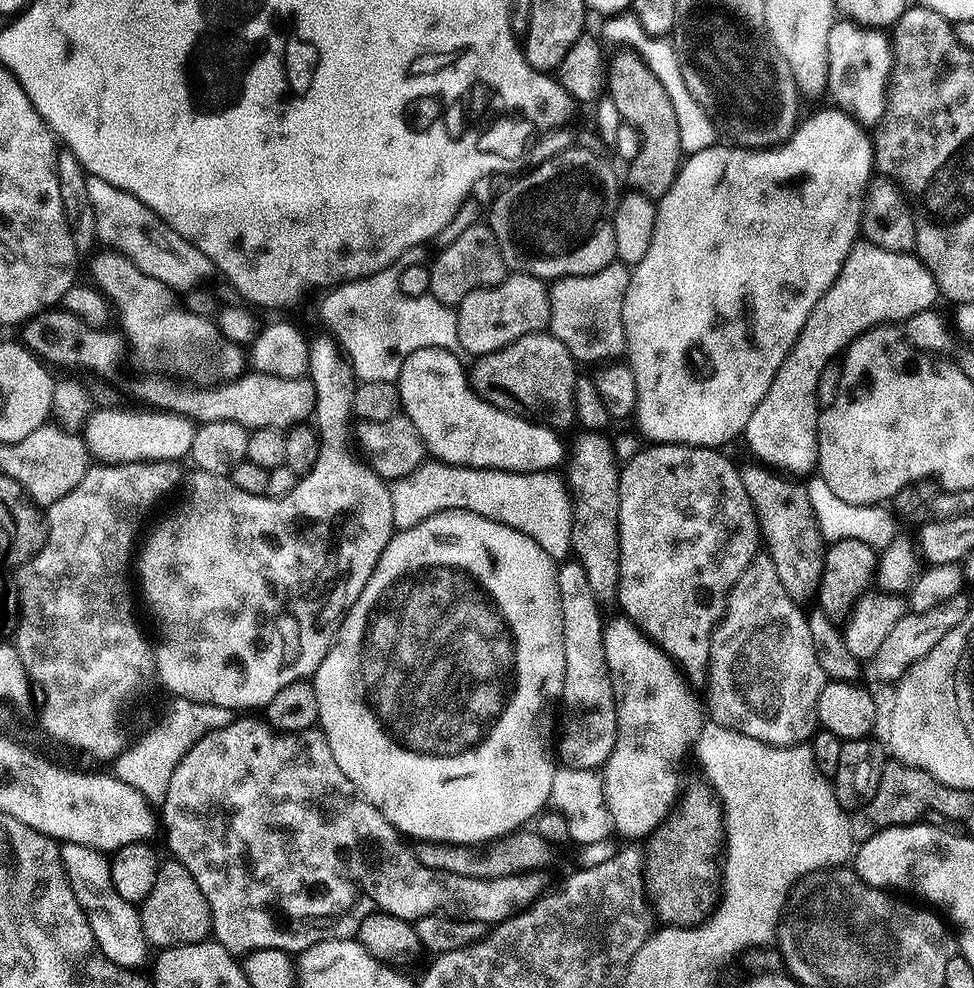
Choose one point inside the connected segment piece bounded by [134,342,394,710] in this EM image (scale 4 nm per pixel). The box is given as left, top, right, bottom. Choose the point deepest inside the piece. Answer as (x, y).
(248, 592)

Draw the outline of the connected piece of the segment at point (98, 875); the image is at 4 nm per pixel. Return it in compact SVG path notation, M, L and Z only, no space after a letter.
M64 844L62 855L64 866L68 870L68 880L78 902L84 908L96 946L103 956L119 968L140 970L144 963L147 965L150 960L150 945L142 934L139 907L126 902L126 898L122 898L118 890L114 890L109 857L103 852L77 844Z

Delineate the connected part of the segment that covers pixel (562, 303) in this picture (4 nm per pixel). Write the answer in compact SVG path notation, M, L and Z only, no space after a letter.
M613 262L589 276L563 276L560 280L551 281L547 331L558 338L566 350L570 350L573 360L581 365L600 366L605 362L619 361L625 355L622 302L631 277L629 265Z

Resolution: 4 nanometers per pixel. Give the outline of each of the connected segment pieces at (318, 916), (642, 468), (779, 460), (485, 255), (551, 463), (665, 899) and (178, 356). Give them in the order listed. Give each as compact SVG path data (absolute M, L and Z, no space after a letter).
M244 714L241 718L234 718L226 726L222 726L218 730L208 732L201 740L194 742L194 746L190 746L190 750L186 754L186 758L182 758L182 762L178 762L178 766L174 766L174 774L170 777L170 790L166 790L166 798L162 805L164 811L164 822L162 818L162 836L164 832L164 840L168 843L171 859L177 860L182 866L186 866L186 870L190 870L191 876L194 877L194 882L198 882L198 890L202 890L202 894L206 894L206 902L210 906L210 914L212 915L212 930L211 935L214 937L217 944L221 944L226 951L233 954L251 954L259 948L282 948L287 949L288 945L288 916L300 928L312 928L314 937L320 940L346 940L355 937L358 926L362 922L362 918L366 918L373 912L375 908L386 914L394 914L394 918L402 918L409 922L415 922L426 918L427 916L452 916L456 920L473 920L485 926L495 926L501 924L502 921L508 920L511 916L515 916L518 912L523 912L525 908L529 908L537 898L545 891L543 875L531 872L524 872L521 876L511 876L510 878L496 878L494 880L483 880L482 878L466 878L462 874L450 874L442 870L434 870L430 866L422 866L422 862L416 857L415 851L410 847L404 848L405 841L402 839L399 832L396 831L395 826L390 822L386 822L386 818L381 814L376 807L370 802L366 802L361 796L359 790L354 786L354 782L350 782L350 778L346 778L346 774L342 774L342 770L338 767L338 762L334 762L334 754L330 751L330 742L326 742L324 733L317 730L315 727L307 728L301 732L281 732L273 727L267 719L261 718L256 714Z
M653 443L652 448L641 447L633 456L623 461L622 467L619 469L620 473L620 585L618 586L618 594L616 595L618 601L618 608L621 608L623 615L631 620L637 628L656 645L661 651L665 653L672 660L673 664L677 665L680 672L686 677L689 685L697 686L696 684L703 685L708 678L708 663L710 662L710 646L712 645L712 633L716 631L717 624L724 618L724 613L728 611L728 596L732 593L733 586L736 585L738 580L742 578L742 574L746 570L746 566L750 566L750 562L758 554L759 546L762 544L762 533L756 515L756 509L750 502L750 498L746 494L746 486L742 486L742 478L740 477L739 467L734 463L731 464L726 457L723 456L723 451L714 448L698 448L691 444L657 444Z
M863 238L857 240L856 245L850 250L850 254L846 258L846 262L842 266L838 278L834 278L830 290L826 290L826 294L822 294L822 298L818 298L818 306L814 306L814 310L810 310L810 318L806 318L806 326L802 326L802 334L798 334L798 342L794 342L790 354L786 354L786 362L782 362L782 366L778 366L778 374L774 374L774 382L770 382L770 390L766 390L766 398L762 398L762 402L758 402L754 414L750 414L750 422L746 422L742 433L742 440L748 443L749 450L756 455L753 457L757 461L767 464L784 474L796 474L792 472L811 473L816 468L816 421L818 419L818 405L816 402L815 387L818 386L818 378L821 377L823 368L833 363L843 353L844 349L849 344L854 343L862 333L869 332L872 328L878 328L884 325L892 326L897 322L908 320L910 314L918 314L918 310L926 310L927 308L933 307L937 303L935 300L938 300L936 283L930 274L930 270L926 270L926 266L919 258L907 252L882 250L882 246L874 246L869 240Z
M477 222L461 227L461 232L441 250L436 261L431 261L428 291L436 301L447 306L458 306L466 294L479 288L493 288L504 281L510 269L504 264L498 238L494 238L487 223Z
M441 348L414 350L406 362L402 362L402 370L398 381L400 389L400 407L403 415L414 422L418 434L422 438L425 449L432 452L442 464L457 464L467 468L497 468L503 472L551 472L559 469L566 460L566 444L559 440L557 433L547 424L537 424L534 420L523 420L515 412L498 410L490 402L486 402L474 389L466 364L454 352Z
M703 783L696 784L692 789L685 791L682 796L681 804L678 810L673 811L672 815L662 824L651 836L646 840L646 855L644 858L644 874L648 885L649 899L652 901L652 906L657 917L660 916L665 920L665 925L668 926L691 926L693 924L703 924L709 916L712 915L712 910L716 906L718 899L718 857L722 852L722 813L716 798L709 792Z
M100 251L104 252L98 253L88 264L91 283L112 301L118 324L120 320L119 327L131 351L133 348L141 362L152 367L149 369L153 373L188 378L191 372L205 372L213 381L223 382L245 371L245 355L243 358L241 349L217 331L211 319L185 311L178 303L177 293L158 282L158 278L142 274L142 270L122 253Z

